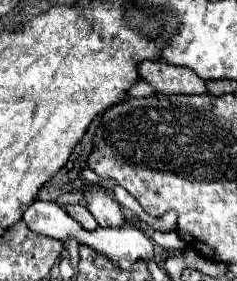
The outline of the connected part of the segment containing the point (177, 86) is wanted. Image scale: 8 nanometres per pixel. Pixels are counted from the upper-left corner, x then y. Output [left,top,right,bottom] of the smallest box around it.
[138,61,206,95]

